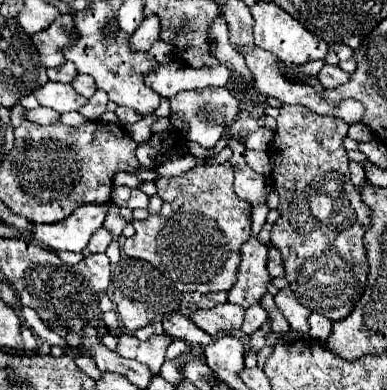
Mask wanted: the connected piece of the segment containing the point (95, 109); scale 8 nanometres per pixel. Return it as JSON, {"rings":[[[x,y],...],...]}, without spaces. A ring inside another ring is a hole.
{"rings":[[[96,90],[96,94],[92,98],[88,98],[86,106],[82,106],[78,112],[86,118],[86,120],[100,120],[102,114],[106,112],[106,104],[108,104],[108,96],[104,90]]]}

